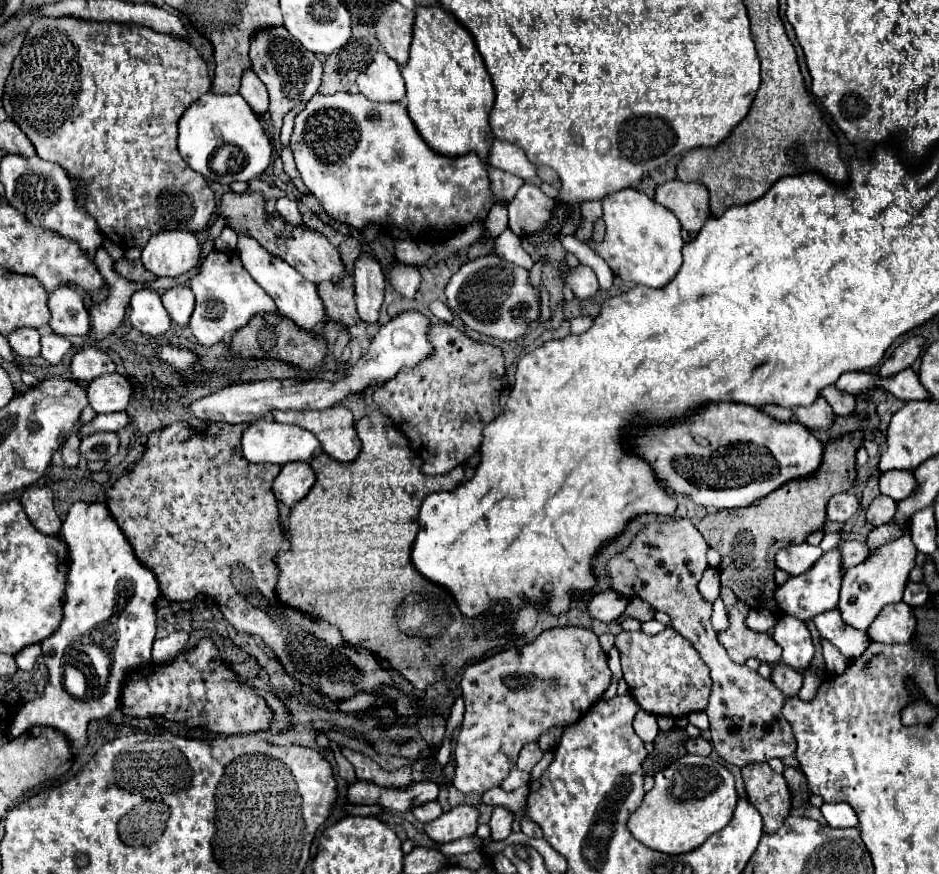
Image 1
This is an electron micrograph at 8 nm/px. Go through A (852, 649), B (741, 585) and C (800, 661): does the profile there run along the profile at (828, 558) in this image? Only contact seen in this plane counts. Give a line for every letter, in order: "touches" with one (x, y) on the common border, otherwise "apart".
A: touches (824, 611)
B: touches (775, 600)
C: touches (794, 617)

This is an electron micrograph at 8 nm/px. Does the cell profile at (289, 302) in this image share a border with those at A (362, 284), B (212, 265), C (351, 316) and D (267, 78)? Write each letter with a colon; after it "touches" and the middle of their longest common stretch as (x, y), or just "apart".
A: apart
B: touches (256, 281)
C: touches (322, 302)
D: apart

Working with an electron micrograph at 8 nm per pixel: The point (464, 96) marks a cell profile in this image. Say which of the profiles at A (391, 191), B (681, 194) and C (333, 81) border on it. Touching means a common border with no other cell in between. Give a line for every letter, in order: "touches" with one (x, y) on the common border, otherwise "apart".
A: touches (434, 150)
B: apart
C: apart

